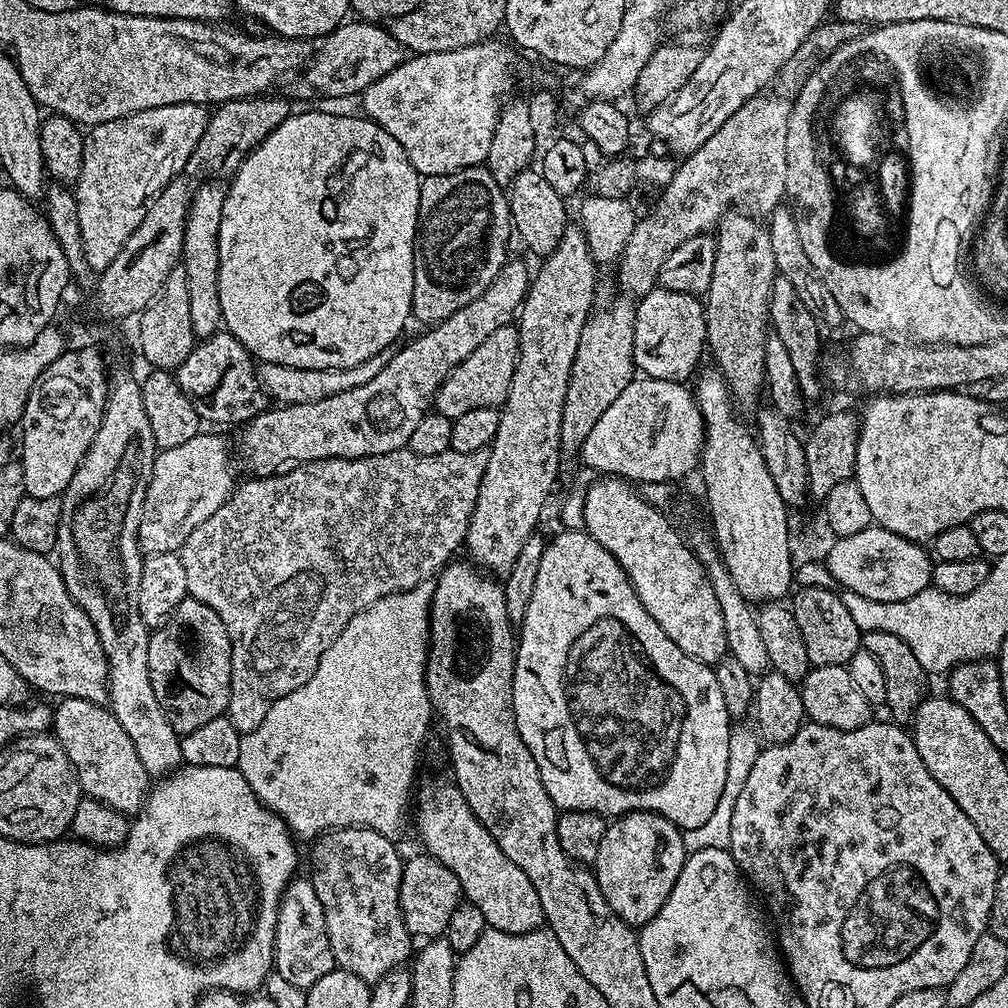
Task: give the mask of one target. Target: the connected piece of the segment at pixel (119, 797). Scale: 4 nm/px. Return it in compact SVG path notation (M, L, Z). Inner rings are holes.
M65 696L57 704L60 705L55 705L51 731L70 758L72 769L76 771L76 776L80 780L81 793L125 814L139 812L144 807L144 798L150 791L150 777L142 766L142 758L138 758L138 750L134 750L134 742L130 742L130 734L122 730L122 722L118 722L111 707L99 708L101 705L97 701L73 696Z

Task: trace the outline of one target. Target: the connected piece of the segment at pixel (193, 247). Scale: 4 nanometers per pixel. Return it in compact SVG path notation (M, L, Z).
M201 183L192 193L192 201L186 214L186 230L180 258L190 289L190 326L194 326L197 341L207 340L222 328L222 302L218 302L218 230L222 226L225 191L223 183Z

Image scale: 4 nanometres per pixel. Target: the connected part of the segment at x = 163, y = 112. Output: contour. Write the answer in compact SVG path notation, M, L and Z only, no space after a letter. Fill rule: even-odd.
M182 102L91 125L90 131L84 137L82 174L76 180L74 193L78 206L82 249L85 250L85 259L96 274L104 272L106 266L110 266L110 262L118 258L122 246L126 246L126 238L130 238L130 234L138 230L142 218L146 218L149 202L174 177L183 173L194 146L198 146L198 138L202 138L202 130L206 130L209 115L209 109L205 105Z

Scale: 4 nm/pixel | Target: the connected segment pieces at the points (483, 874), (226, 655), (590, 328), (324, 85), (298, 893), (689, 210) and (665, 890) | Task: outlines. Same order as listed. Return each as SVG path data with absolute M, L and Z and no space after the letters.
M428 780L419 788L420 785L414 792L414 808L416 804L416 832L424 843L423 851L442 862L442 866L458 878L463 899L482 910L488 928L497 928L506 934L526 934L541 927L545 919L538 902L538 890L534 890L530 878L502 854L498 842L494 842L490 830L472 813L455 783Z
M185 598L172 611L148 637L148 669L160 708L180 736L227 713L232 669L230 638L222 618L210 606Z
M616 294L613 300L597 307L588 317L582 334L578 338L578 350L574 354L574 364L570 370L570 382L566 386L566 402L562 406L562 428L560 430L560 446L565 453L579 453L586 436L594 427L594 422L605 413L618 394L626 389L628 383L634 379L634 318L636 317L636 304L627 295Z
M359 18L338 25L335 30L319 41L314 55L302 74L291 81L287 95L293 101L312 100L315 96L352 96L363 93L378 78L390 74L406 58L406 50L392 37L387 27Z
M293 879L280 897L272 958L275 972L286 978L291 986L306 990L314 986L318 978L332 972L336 959L326 934L326 914L322 914L322 902L318 902L318 894L314 894L311 879L300 879Z
M768 94L750 97L743 106L734 110L734 114L730 114L730 118L726 118L726 122L722 122L715 134L706 138L702 146L698 146L698 150L683 157L677 173L659 193L661 196L656 200L656 209L645 220L644 217L637 219L624 252L615 265L616 280L620 283L621 293L639 298L657 287L662 262L668 257L670 250L674 250L682 240L711 233L731 209L728 208L731 204L740 203L744 207L741 209L748 214L770 214L775 208L781 207L786 196L786 126L790 104L783 95L764 95Z
M628 812L609 823L602 846L598 846L594 875L606 902L610 902L610 910L614 910L614 914L618 914L618 918L627 924L643 926L656 917L658 910L662 910L674 882L678 882L685 859L684 833L681 829L653 812Z

